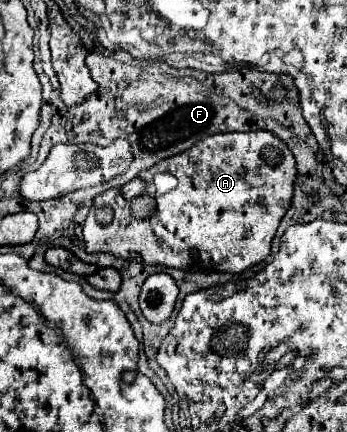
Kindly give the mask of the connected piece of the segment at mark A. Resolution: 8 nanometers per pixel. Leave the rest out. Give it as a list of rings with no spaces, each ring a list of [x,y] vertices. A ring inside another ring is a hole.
[[[269,131],[209,135],[191,149],[139,173],[127,185],[99,193],[83,223],[85,249],[87,253],[111,253],[123,259],[141,259],[147,265],[165,265],[185,271],[241,273],[271,253],[275,231],[291,205],[295,175],[293,153]],[[155,169],[167,169],[179,181],[173,191],[161,197],[155,197]]]

